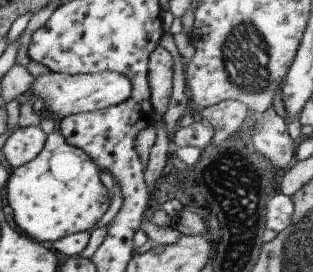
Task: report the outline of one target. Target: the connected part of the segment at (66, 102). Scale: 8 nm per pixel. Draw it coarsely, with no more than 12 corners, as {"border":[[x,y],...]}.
{"border":[[109,70],[33,78],[26,94],[60,120],[126,102]]}

